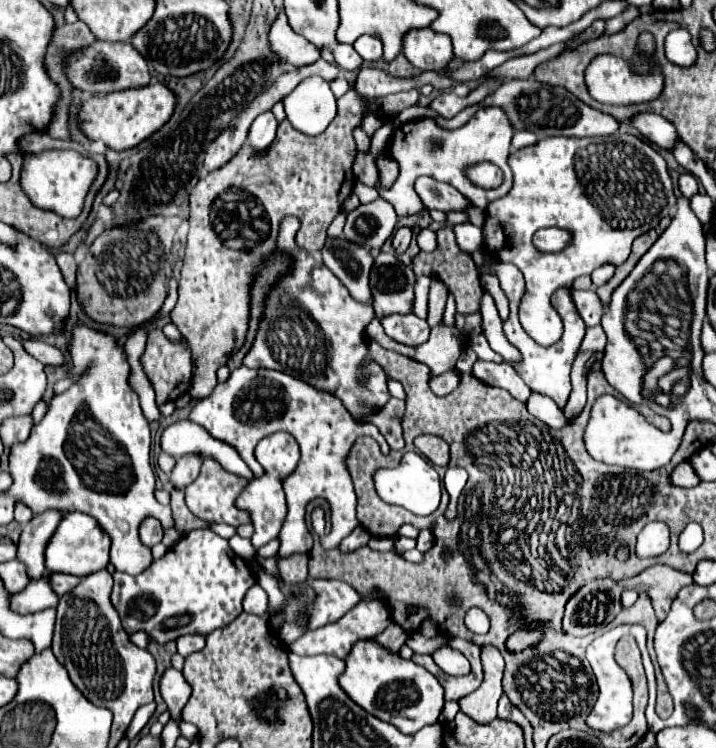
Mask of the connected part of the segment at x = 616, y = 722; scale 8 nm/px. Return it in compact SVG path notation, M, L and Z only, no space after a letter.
M627 624L627 626L617 626L617 628L613 628L613 630L609 630L609 632L605 632L603 636L599 636L599 638L595 638L589 646L587 646L587 660L589 660L589 664L591 664L591 668L593 668L593 674L595 674L595 678L597 678L597 686L599 686L599 696L597 696L597 702L595 702L595 706L591 708L591 712L587 714L587 720L585 720L585 724L591 728L591 730L599 730L599 732L613 732L613 730L617 730L617 728L623 728L623 726L627 726L629 724L629 720L631 720L631 714L633 714L633 684L631 684L631 680L629 680L629 676L627 676L627 672L615 662L615 644L617 644L617 640L619 638L623 638L623 636L633 636L635 640L637 640L637 644L639 650L641 650L642 663L645 670L645 674L648 682L648 704L645 710L645 716L648 723L649 730L663 730L665 726L669 726L671 722L673 722L673 718L671 720L658 720L658 715L655 711L656 706L656 679L653 676L653 664L651 664L651 658L649 658L649 652L647 652L647 646L645 646L645 642L647 642L647 632L645 632L645 628L643 626L639 626L639 624Z

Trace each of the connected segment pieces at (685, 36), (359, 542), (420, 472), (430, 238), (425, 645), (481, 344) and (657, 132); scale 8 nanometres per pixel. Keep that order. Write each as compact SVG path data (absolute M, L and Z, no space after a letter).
M685 28L673 30L665 40L665 54L673 64L691 66L697 58L695 46L691 44L691 34Z
M357 526L347 538L343 538L343 542L339 544L339 550L341 550L343 554L355 552L355 550L359 550L361 546L367 546L367 542L369 542L369 532L367 532L365 528Z
M405 452L401 458L401 464L397 468L385 468L379 470L375 474L375 486L379 496L387 502L387 504L397 504L407 508L409 512L417 514L417 516L429 516L437 510L439 500L441 500L441 480L437 470L419 454L415 452Z
M421 230L421 234L417 236L417 244L419 244L421 252L433 252L437 248L437 232Z
M411 632L409 638L407 638L407 646L409 646L414 653L419 654L431 654L433 650L437 650L437 648L443 646L443 644L445 644L445 638L443 638L443 636L437 636L437 638L433 638L433 640L425 642L419 632Z
M483 333L470 337L469 346L474 350L478 359L493 362L503 362L503 358L489 346Z
M645 112L645 114L639 114L631 120L631 124L647 138L651 140L653 144L657 144L659 148L665 148L665 150L673 150L675 144L681 140L675 126L669 124L665 118L657 116L657 114L651 114L651 112Z

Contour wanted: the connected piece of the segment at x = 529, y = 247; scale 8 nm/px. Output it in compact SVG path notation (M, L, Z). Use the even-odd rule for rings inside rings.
M617 132L611 136L595 136L595 138L567 138L567 136L543 138L533 146L511 152L509 168L513 170L513 186L509 194L493 200L487 206L487 218L483 226L485 246L491 248L501 262L513 262L523 272L527 294L519 310L521 324L535 342L539 342L541 346L549 346L555 344L563 334L563 322L549 302L551 294L559 288L567 286L571 288L575 278L591 274L603 262L613 262L617 266L623 264L631 252L633 240L655 228L661 218L671 216L677 198L673 194L671 176L663 156L633 134ZM549 226L573 232L575 234L573 244L569 244L561 252L539 252L533 246L531 236L535 234L535 230Z

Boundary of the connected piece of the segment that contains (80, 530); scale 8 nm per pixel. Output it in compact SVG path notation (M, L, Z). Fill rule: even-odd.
M67 512L47 544L45 564L49 572L69 572L75 576L89 576L109 564L109 534L97 524L97 520L83 512Z

